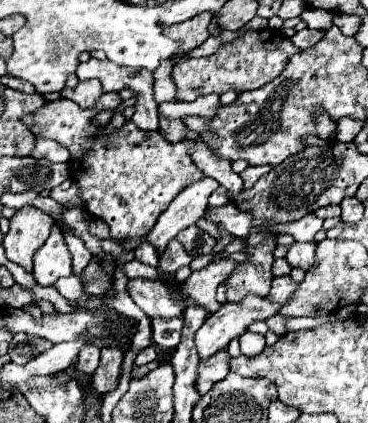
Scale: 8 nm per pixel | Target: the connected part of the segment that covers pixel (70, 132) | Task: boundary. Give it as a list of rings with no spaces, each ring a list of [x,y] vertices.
[[[105,93],[91,109],[81,109],[75,101],[57,99],[21,119],[35,137],[53,139],[69,149],[71,177],[79,185],[79,197],[93,217],[109,225],[115,241],[145,237],[167,205],[187,185],[204,177],[187,153],[191,143],[171,145],[159,133],[141,131],[133,121],[121,129],[91,123],[97,113],[115,111],[121,101],[119,93]]]

